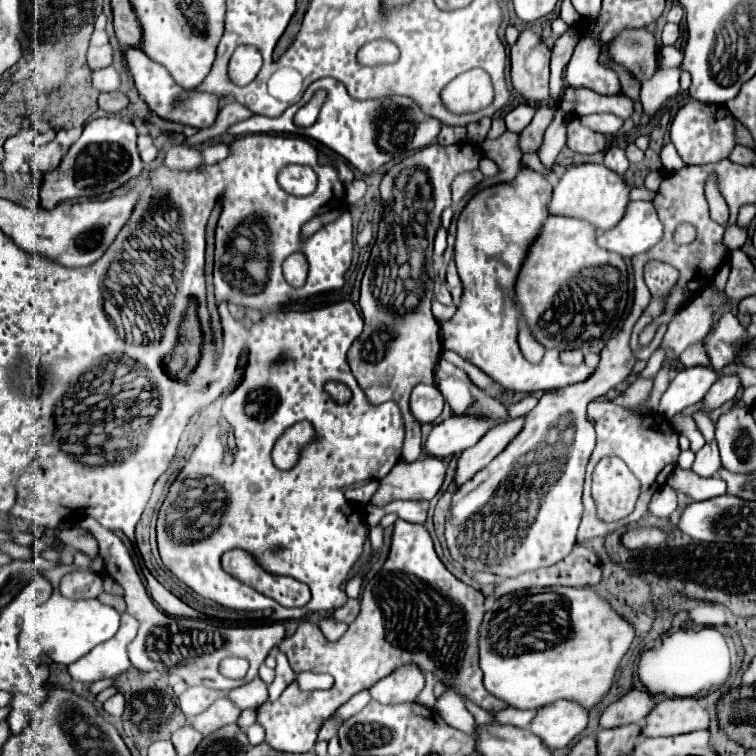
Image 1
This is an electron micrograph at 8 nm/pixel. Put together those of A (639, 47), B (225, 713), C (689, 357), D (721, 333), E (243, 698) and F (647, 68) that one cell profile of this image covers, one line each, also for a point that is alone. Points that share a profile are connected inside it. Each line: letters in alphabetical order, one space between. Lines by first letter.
A F
B
C
D
E

